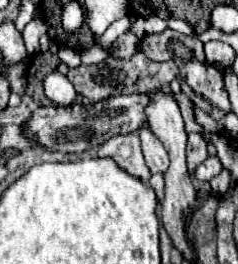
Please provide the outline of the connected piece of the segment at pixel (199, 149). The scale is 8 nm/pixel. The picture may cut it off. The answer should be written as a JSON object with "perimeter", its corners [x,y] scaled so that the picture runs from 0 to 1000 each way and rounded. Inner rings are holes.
{"perimeter":[[[794,504],[794,534],[786,534],[786,633],[794,633],[794,655],[811,663],[819,633],[845,625],[861,602],[870,602],[870,534],[836,504]]]}

